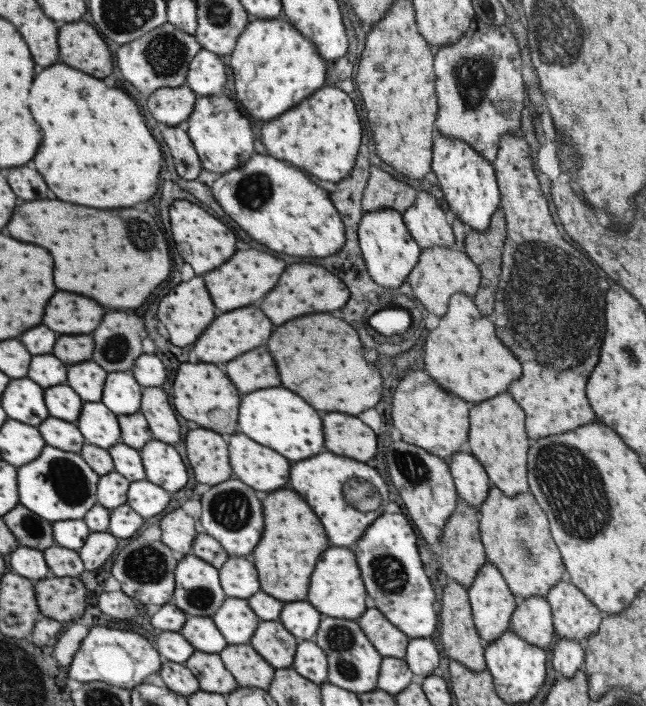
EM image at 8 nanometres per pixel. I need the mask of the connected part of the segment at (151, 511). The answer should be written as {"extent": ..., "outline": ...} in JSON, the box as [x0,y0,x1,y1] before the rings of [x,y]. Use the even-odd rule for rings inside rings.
{"extent":[126,479,169,520],"outline":[[[144,479],[128,484],[126,504],[145,520],[162,514],[169,497],[166,490]]]}

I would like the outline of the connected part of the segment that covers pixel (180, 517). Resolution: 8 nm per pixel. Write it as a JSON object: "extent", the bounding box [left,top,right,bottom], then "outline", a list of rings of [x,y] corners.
{"extent":[159,508,196,555],"outline":[[[175,508],[159,520],[159,534],[161,542],[176,555],[187,555],[196,535],[195,521],[181,508]]]}

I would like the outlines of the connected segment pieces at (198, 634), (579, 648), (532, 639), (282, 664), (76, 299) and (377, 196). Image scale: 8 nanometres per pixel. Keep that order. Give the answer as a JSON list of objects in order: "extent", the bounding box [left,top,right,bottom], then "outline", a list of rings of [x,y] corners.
[{"extent":[181,616,225,653],"outline":[[[187,616],[181,627],[181,636],[199,652],[218,653],[225,644],[211,617]]]},{"extent":[551,639,584,677],"outline":[[[558,639],[552,648],[551,666],[565,677],[583,669],[584,647],[575,639]]]},{"extent":[509,597,553,648],"outline":[[[545,597],[519,598],[510,618],[509,631],[531,645],[544,648],[553,636],[552,616]]]},{"extent":[250,620,298,669],"outline":[[[260,620],[250,640],[253,650],[274,669],[291,667],[298,640],[279,620]]]},{"extent":[43,292,103,334],"outline":[[[55,292],[45,306],[43,324],[57,334],[89,334],[103,316],[103,308],[83,296]]]},{"extent":[361,165,417,213],"outline":[[[370,165],[369,176],[361,198],[361,212],[387,208],[403,213],[409,205],[413,204],[417,193],[409,184],[379,170],[377,166]]]}]

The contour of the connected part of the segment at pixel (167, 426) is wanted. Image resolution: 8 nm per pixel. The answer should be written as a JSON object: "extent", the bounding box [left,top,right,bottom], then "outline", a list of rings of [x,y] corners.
{"extent":[138,388,181,444],"outline":[[[142,388],[138,412],[144,416],[153,439],[175,444],[181,438],[173,408],[159,388]]]}

